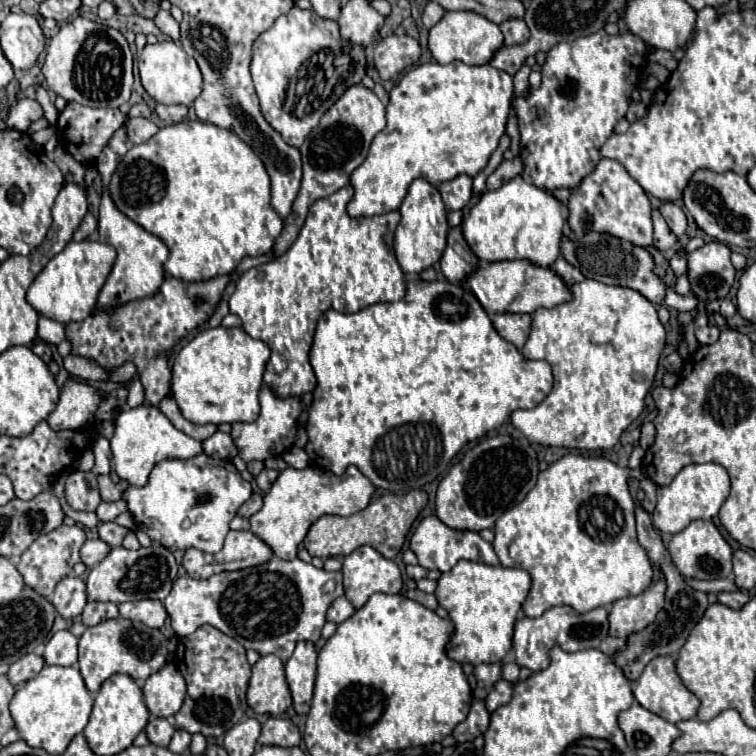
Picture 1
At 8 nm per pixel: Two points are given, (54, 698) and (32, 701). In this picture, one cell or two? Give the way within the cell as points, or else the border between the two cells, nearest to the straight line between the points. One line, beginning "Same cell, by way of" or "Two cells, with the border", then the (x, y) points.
Same cell, by way of (45, 698)

